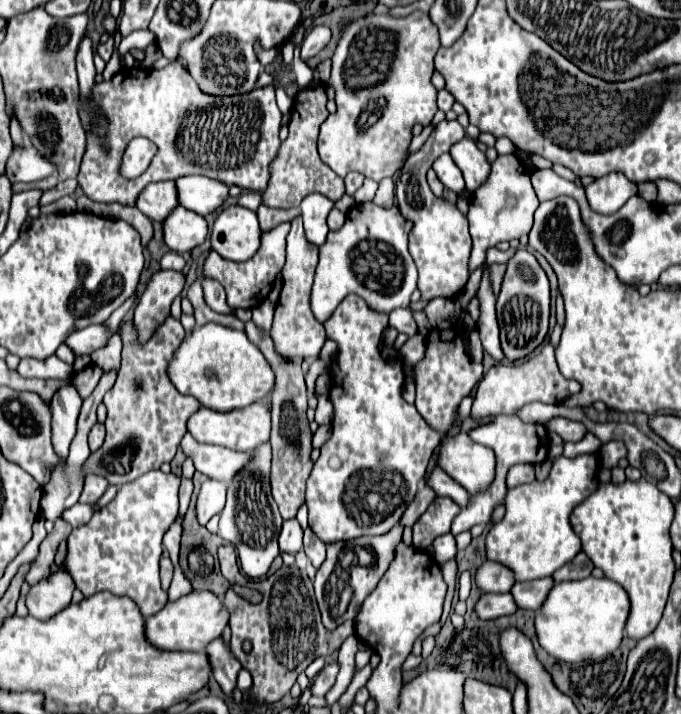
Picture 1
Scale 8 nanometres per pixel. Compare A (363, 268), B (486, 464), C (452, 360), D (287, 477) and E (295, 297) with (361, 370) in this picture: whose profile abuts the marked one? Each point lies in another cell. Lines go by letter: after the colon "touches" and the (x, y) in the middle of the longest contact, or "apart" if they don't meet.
A: touches (361, 299)
B: touches (436, 447)
C: touches (425, 422)
D: touches (306, 483)
E: touches (325, 330)

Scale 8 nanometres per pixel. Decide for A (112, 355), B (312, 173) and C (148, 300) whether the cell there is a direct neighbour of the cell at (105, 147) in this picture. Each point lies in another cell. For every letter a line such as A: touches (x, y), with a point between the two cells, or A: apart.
A: apart
B: touches (268, 167)
C: apart

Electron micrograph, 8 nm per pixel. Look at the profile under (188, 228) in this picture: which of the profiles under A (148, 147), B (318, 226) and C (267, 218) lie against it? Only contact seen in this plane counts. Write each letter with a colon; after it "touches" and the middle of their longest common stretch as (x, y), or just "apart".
A: apart
B: apart
C: apart

